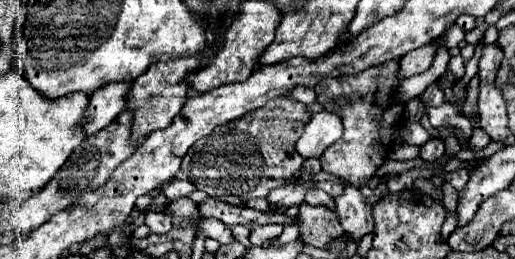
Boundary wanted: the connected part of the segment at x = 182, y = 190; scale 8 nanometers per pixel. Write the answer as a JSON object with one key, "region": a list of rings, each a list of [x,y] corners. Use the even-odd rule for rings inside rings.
{"region":[[[172,179],[172,181],[168,181],[166,185],[160,187],[160,193],[166,195],[168,201],[186,197],[190,191],[194,191],[194,185],[190,181],[184,181],[184,179]]]}

